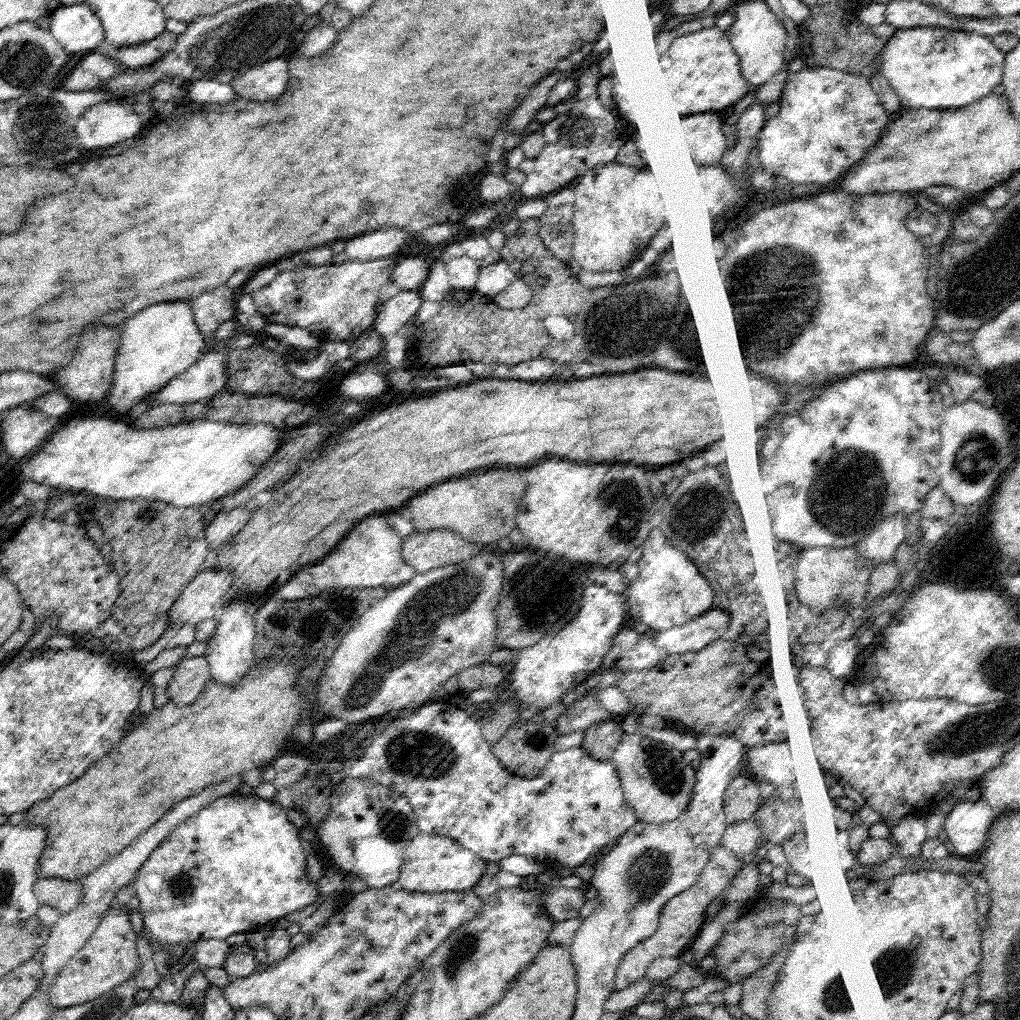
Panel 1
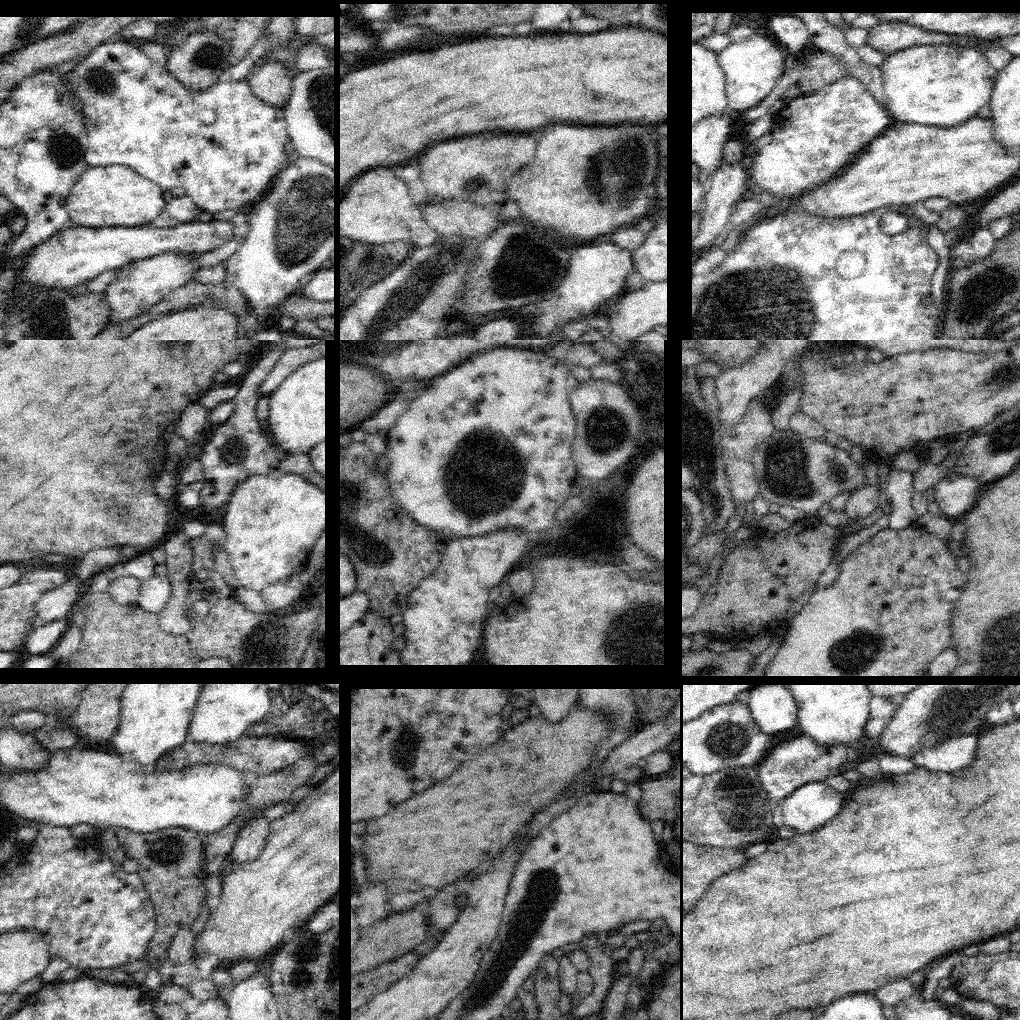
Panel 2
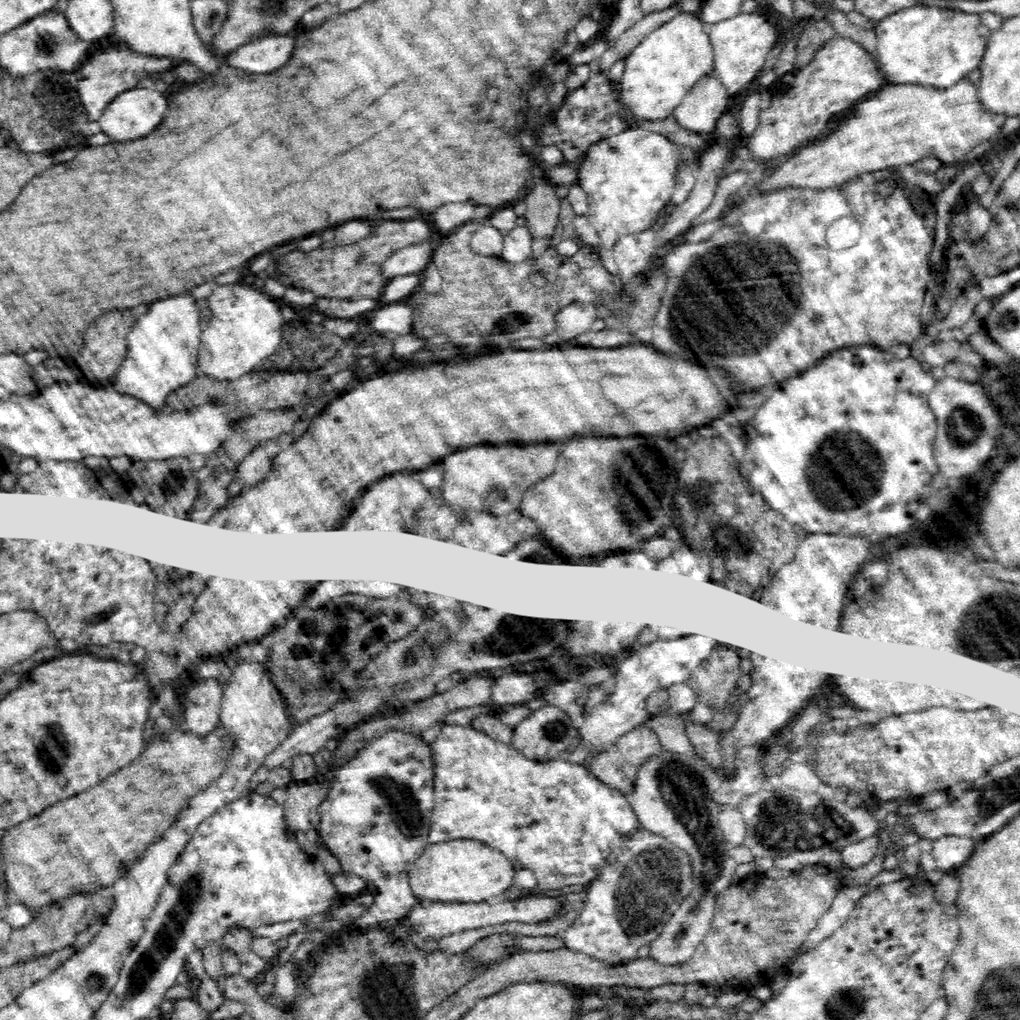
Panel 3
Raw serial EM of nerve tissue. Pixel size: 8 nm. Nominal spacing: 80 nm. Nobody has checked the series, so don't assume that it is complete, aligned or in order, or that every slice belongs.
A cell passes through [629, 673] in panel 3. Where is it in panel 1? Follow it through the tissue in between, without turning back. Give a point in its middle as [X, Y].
[692, 635]

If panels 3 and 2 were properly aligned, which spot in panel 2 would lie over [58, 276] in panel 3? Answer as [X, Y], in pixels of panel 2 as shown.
[738, 975]

